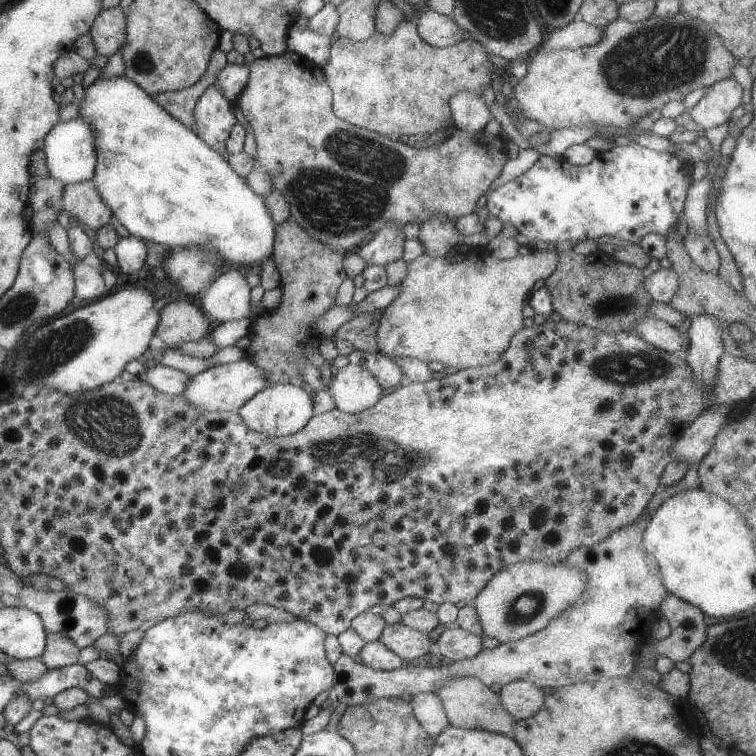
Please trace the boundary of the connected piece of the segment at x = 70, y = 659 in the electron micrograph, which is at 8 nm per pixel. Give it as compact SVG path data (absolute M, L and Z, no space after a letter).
M49 633L41 661L48 670L59 669L78 663L79 652L78 646L63 634Z

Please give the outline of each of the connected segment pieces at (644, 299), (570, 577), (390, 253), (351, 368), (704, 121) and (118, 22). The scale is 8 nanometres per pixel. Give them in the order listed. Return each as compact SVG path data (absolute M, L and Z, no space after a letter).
M599 251L591 252L587 256L569 253L557 253L557 267L551 275L544 280L544 288L552 297L552 308L562 320L575 325L590 327L594 330L615 335L618 333L630 333L634 325L645 316L652 316L648 313L650 297L642 289L646 272L632 265L615 261L613 256Z
M523 560L499 570L469 603L475 606L483 637L494 638L499 643L514 642L545 628L552 617L558 616L563 608L567 608L571 602L575 602L581 596L585 584L587 584L587 574L575 566L567 566L565 560L559 560L555 564L548 564L547 560L544 562Z
M384 225L371 236L368 243L358 246L355 250L366 265L385 267L392 261L402 259L402 247L405 238L401 233L401 225Z
M348 363L333 370L327 393L339 412L355 414L369 408L381 397L381 388L375 378L360 365Z
M732 78L723 79L711 87L701 100L697 101L686 113L704 131L729 122L731 111L740 106L743 90Z
M118 5L102 9L88 31L97 55L108 58L120 50L126 38L125 30L125 9Z

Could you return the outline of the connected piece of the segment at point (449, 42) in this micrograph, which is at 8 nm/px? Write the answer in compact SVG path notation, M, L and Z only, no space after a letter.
M423 8L423 13L417 20L416 33L432 48L449 47L461 40L460 29L453 20L427 8Z

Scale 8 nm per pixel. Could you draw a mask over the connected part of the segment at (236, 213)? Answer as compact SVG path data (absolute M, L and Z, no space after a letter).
M122 76L98 78L84 89L83 99L77 101L78 114L83 121L90 127L92 140L94 141L96 164L94 167L93 177L90 179L96 192L99 194L100 200L105 207L115 216L121 226L125 227L129 235L140 239L141 241L151 241L158 243L165 248L173 247L189 247L201 245L206 249L211 249L218 254L223 264L231 264L232 266L247 270L252 265L259 265L261 260L272 256L274 227L276 226L269 217L264 200L261 196L254 194L247 186L245 180L239 178L237 174L231 170L226 162L225 156L215 152L201 138L198 138L193 131L180 124L175 118L172 118L159 104L156 104L151 96L147 95L141 88L138 88L131 80Z

